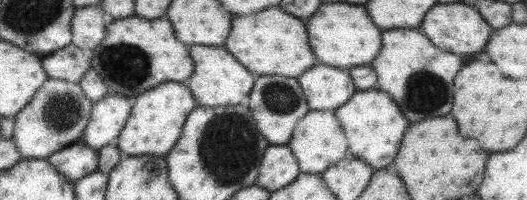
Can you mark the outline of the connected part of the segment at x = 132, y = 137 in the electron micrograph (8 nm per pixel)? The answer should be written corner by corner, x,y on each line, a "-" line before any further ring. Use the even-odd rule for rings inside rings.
166,82
136,96
128,120
114,145
123,156
166,156
180,138
188,114
198,107
183,82

